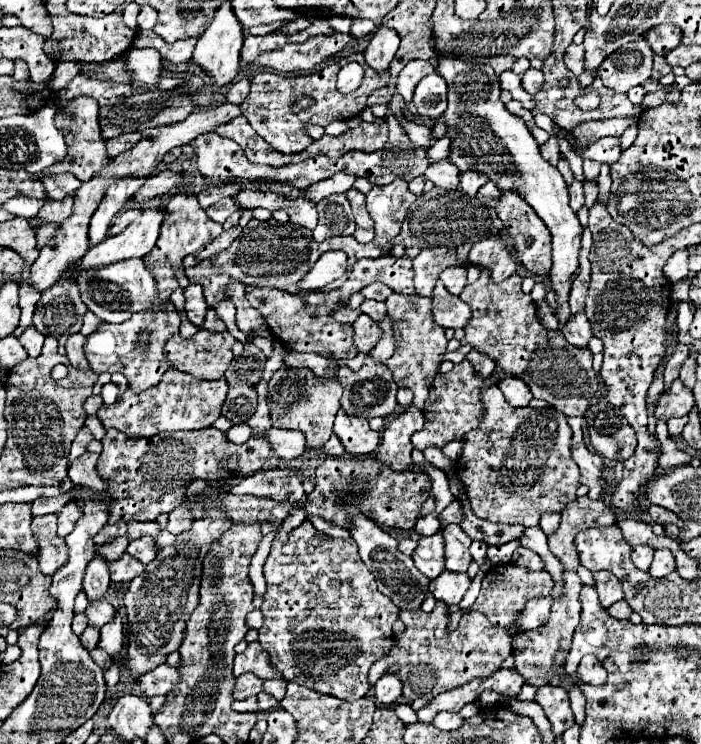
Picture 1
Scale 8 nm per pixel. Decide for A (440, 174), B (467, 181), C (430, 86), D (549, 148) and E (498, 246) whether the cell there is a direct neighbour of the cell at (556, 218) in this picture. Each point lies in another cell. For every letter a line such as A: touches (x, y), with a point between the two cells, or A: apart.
A: touches (454, 164)
B: touches (477, 171)
C: touches (446, 90)
D: touches (544, 159)
E: apart

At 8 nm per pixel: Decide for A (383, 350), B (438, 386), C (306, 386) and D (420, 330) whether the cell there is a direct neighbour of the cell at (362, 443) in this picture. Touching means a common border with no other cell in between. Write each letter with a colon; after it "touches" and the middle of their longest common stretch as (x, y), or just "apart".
A: apart
B: apart
C: touches (333, 420)
D: apart

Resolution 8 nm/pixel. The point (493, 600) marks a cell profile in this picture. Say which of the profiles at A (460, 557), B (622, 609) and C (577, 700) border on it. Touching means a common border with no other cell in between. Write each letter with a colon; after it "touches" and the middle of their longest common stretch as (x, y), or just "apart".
A: apart
B: apart
C: apart

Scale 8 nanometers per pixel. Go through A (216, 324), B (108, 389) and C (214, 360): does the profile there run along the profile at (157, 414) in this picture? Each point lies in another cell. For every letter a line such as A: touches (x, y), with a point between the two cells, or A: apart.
A: apart
B: touches (115, 401)
C: touches (196, 377)

